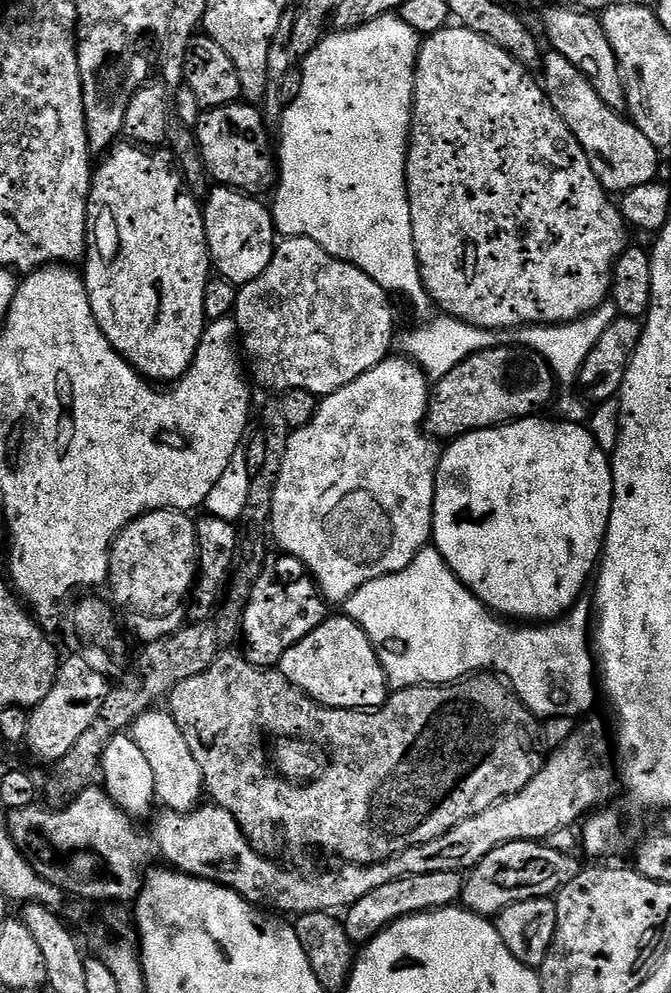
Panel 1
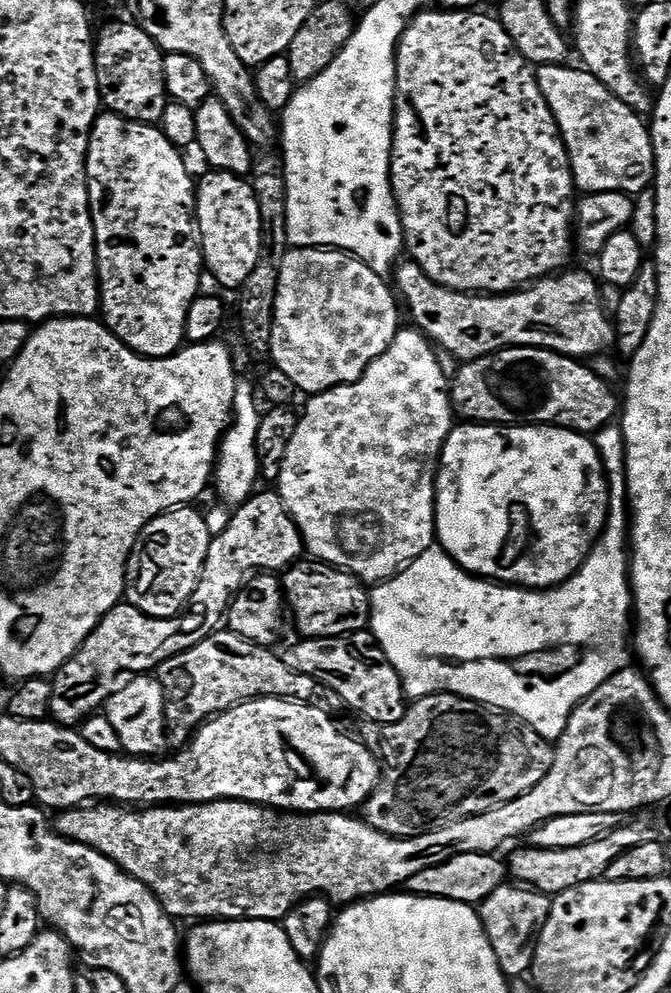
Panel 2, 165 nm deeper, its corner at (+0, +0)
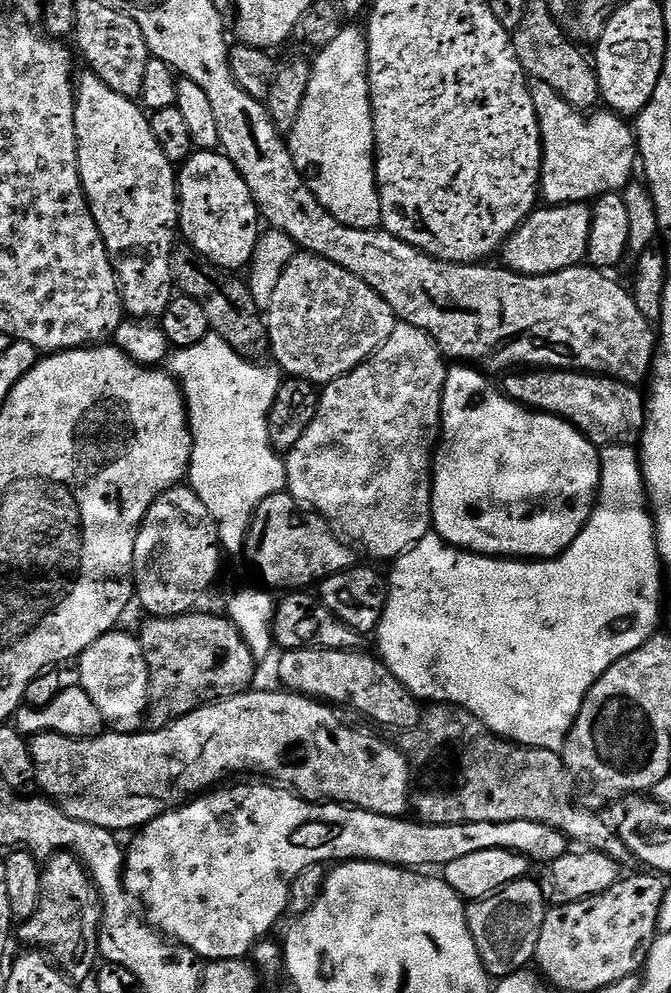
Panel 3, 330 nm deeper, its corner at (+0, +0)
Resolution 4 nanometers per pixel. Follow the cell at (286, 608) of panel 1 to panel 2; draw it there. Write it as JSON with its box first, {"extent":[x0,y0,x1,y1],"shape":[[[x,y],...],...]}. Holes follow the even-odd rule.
{"extent":[282,558,372,638],"shape":[[[304,558],[287,569],[282,576],[282,587],[290,620],[296,623],[304,638],[321,636],[349,636],[369,627],[372,618],[372,598],[363,580],[352,573],[323,563],[315,558]]]}

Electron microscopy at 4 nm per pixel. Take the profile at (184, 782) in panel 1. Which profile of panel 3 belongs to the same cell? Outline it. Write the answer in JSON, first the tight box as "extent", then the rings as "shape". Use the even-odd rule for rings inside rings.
{"extent":[78,631,150,734],"shape":[[[120,631],[107,632],[105,636],[98,638],[98,642],[94,642],[79,656],[80,680],[78,680],[78,684],[79,687],[86,690],[86,694],[90,694],[90,702],[94,702],[94,706],[98,706],[98,714],[102,714],[104,723],[109,729],[131,734],[141,731],[146,724],[150,707],[148,703],[148,663],[142,654],[139,639],[133,633],[131,636],[128,632]]]}

